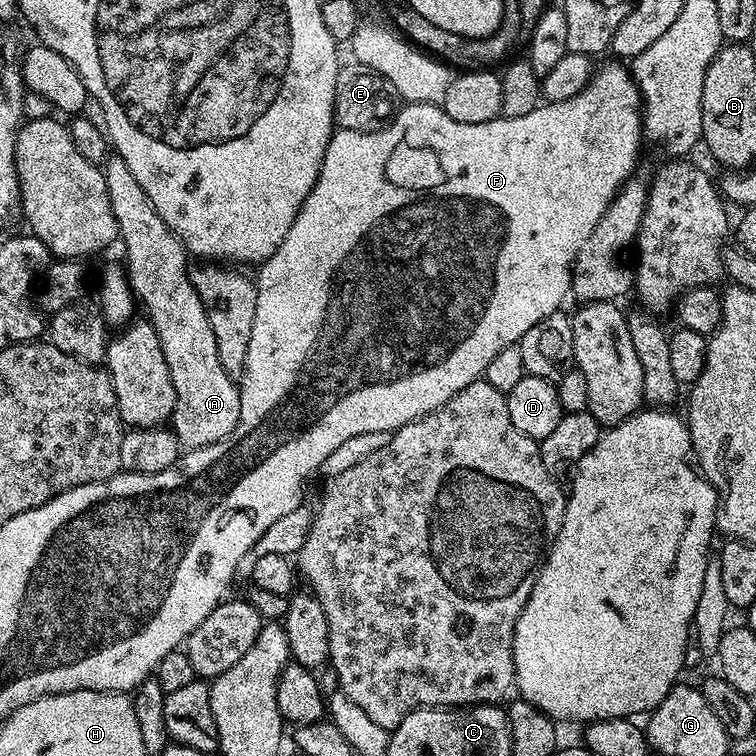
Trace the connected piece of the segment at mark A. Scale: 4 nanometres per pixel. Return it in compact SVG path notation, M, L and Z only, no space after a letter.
M109 155L102 165L106 194L110 194L110 210L114 210L114 218L118 222L119 239L124 240L124 252L128 255L126 275L132 287L135 299L144 303L146 319L154 326L160 339L162 354L166 354L166 366L170 366L170 378L176 391L176 405L172 411L170 427L180 439L185 449L191 450L210 446L219 440L225 440L238 426L240 413L240 390L237 381L222 370L222 362L218 362L218 342L214 342L214 330L210 330L210 318L206 318L206 310L202 306L202 298L188 277L190 271L190 253L184 243L172 233L170 226L162 222L160 215L154 210L150 198L146 198L146 190L138 183L138 178L130 174L130 166L118 155Z

